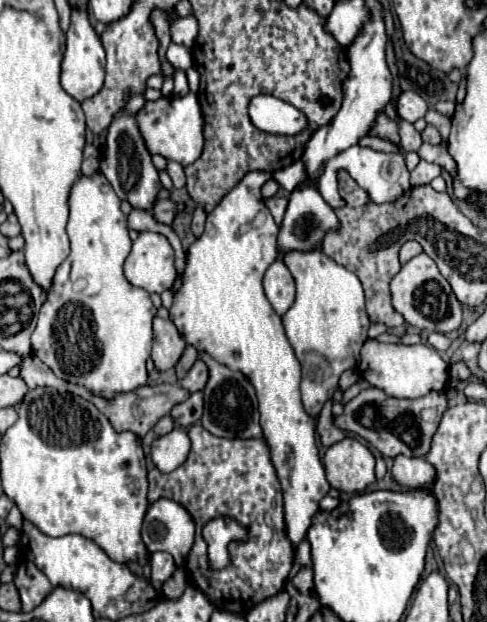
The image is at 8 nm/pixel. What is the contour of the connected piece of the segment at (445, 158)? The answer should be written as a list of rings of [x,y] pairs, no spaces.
[[[423,143],[421,149],[417,151],[421,159],[429,161],[429,163],[437,163],[441,167],[445,167],[449,173],[455,175],[455,163],[451,159],[451,155],[447,153],[447,149],[443,145],[429,145],[429,143]]]

